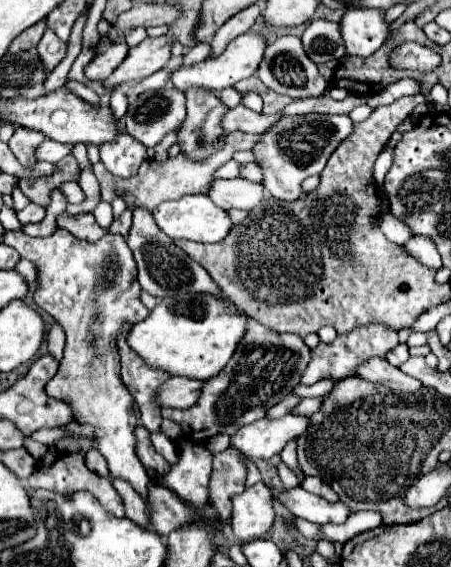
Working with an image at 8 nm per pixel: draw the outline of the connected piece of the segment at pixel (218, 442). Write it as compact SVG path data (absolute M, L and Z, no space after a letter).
M218 434L218 436L210 438L208 444L206 444L206 448L208 448L212 454L218 454L218 452L226 450L228 446L230 446L230 436L226 436L226 434Z

